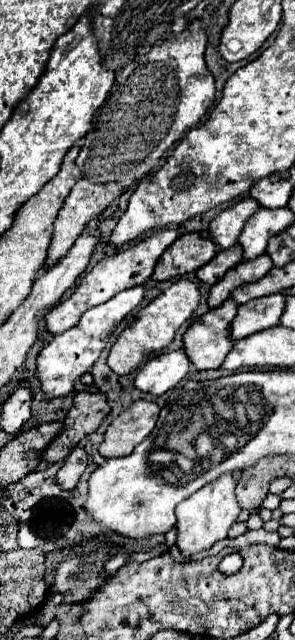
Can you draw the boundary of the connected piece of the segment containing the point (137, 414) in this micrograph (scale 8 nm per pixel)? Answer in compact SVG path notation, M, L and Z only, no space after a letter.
M144 399L134 401L126 411L122 411L106 429L104 441L100 445L102 457L130 455L138 443L142 443L154 429L158 421L160 407Z

